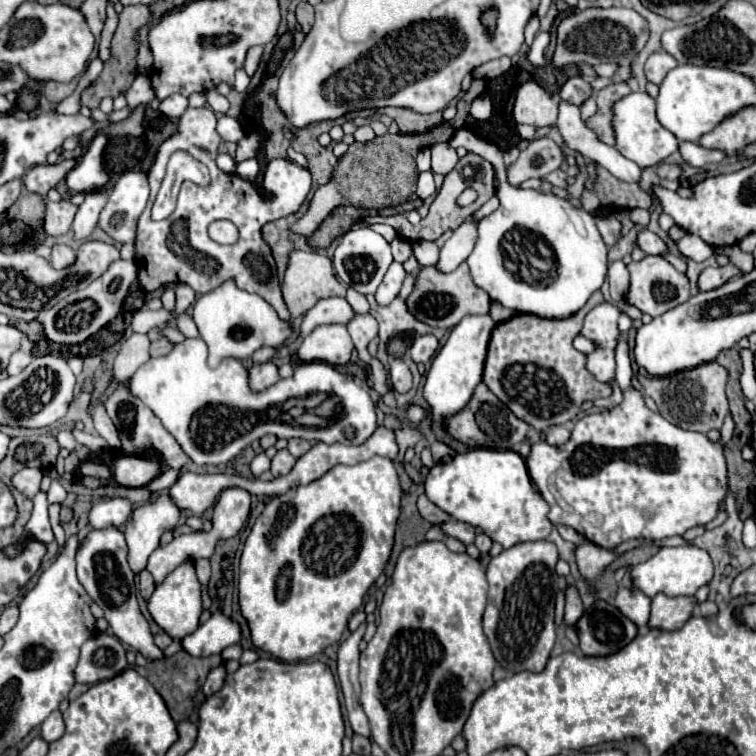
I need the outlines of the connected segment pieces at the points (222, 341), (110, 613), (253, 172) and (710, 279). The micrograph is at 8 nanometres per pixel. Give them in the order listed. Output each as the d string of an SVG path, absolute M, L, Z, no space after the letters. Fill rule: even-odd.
M230 281L222 283L222 287L218 287L216 291L200 295L192 307L192 317L198 325L200 337L206 341L206 345L210 349L208 363L212 367L216 367L218 361L222 361L224 357L246 359L264 345L276 349L286 339L290 339L290 335L294 331L292 323L288 319L280 319L278 313L274 311L274 307L268 305L262 297L242 291L242 289L234 287L234 283L230 283ZM236 329L242 329L246 335L242 339L236 339L234 337Z
M92 529L76 551L76 571L86 593L104 609L104 617L110 623L114 635L142 653L148 661L164 657L164 651L154 643L148 621L138 609L136 601L136 577L126 561L126 541L120 529Z
M246 159L246 161L238 163L238 167L236 167L236 173L242 175L244 179L250 179L250 181L256 179L258 171L260 171L260 165L258 165L256 159Z
M728 263L724 267L708 267L708 269L702 271L698 287L700 287L700 291L708 291L708 289L724 285L728 279L732 279L732 277L736 277L740 273L742 271L734 263Z

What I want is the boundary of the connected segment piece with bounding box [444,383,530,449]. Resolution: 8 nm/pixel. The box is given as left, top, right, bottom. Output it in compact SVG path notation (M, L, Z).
M480 383L472 395L472 399L468 401L468 405L458 411L456 415L448 417L444 421L448 433L458 439L460 443L468 445L470 449L476 447L486 447L486 449L512 449L516 443L526 439L526 433L530 429L528 423L524 423L522 419L518 419L484 383Z

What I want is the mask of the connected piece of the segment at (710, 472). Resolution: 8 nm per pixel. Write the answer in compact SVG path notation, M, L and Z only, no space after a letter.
M622 313L618 321L620 343L616 355L616 381L624 391L624 401L610 411L592 413L576 421L570 441L560 447L552 447L548 443L534 443L532 453L526 459L526 467L532 481L550 505L548 519L554 525L566 525L576 529L580 535L588 537L588 541L604 549L612 549L630 539L662 541L666 537L684 535L690 527L710 523L716 517L720 503L728 493L728 469L724 459L724 447L734 434L733 419L728 415L720 430L720 439L710 441L706 433L680 429L666 421L660 413L650 411L644 405L644 397L640 395L640 391L632 387L632 367L628 353L630 325L630 317Z

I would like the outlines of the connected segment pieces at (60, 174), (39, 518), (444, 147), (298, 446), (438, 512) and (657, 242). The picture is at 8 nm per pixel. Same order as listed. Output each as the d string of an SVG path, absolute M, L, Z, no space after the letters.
M66 159L66 161L54 163L54 165L36 165L24 175L24 185L28 191L34 191L34 193L46 197L46 193L50 189L54 189L68 175L68 171L74 165L76 165L74 159Z
M40 491L40 493L34 497L34 511L32 511L32 517L30 517L28 525L25 526L20 540L16 544L8 546L8 549L4 549L9 557L16 557L16 555L18 555L20 545L22 545L28 537L38 539L38 541L44 544L49 544L55 539L49 520L48 508L49 503L46 501L46 493Z
M436 143L430 147L432 151L432 171L440 173L440 175L448 175L456 163L458 163L458 155L456 149L450 147L448 143Z
M290 439L290 441L288 441L288 451L290 451L296 459L302 457L310 447L312 447L312 445L310 445L306 439Z
M426 495L418 497L418 511L430 523L446 523L446 521L450 521L450 515L446 511L442 511L440 507L436 507Z
M644 229L638 235L638 247L646 253L646 255L666 255L668 253L668 245L664 239L660 239L656 233Z

